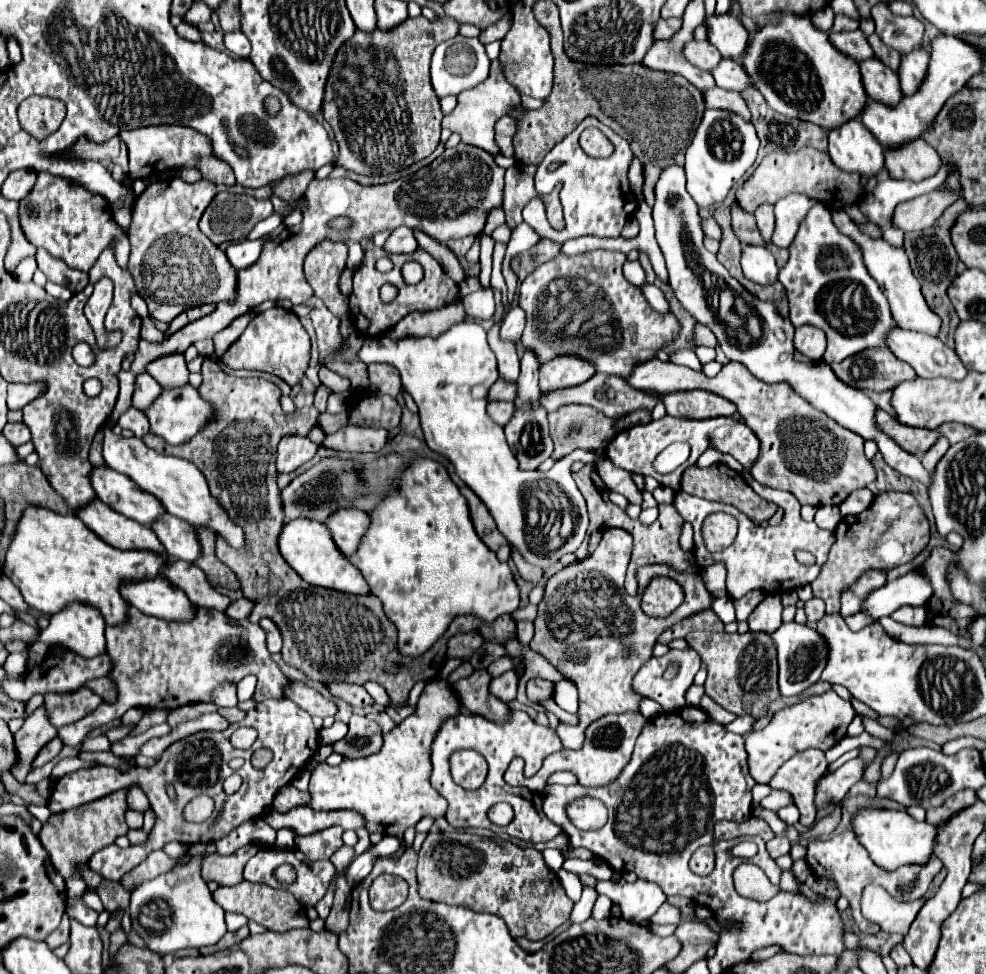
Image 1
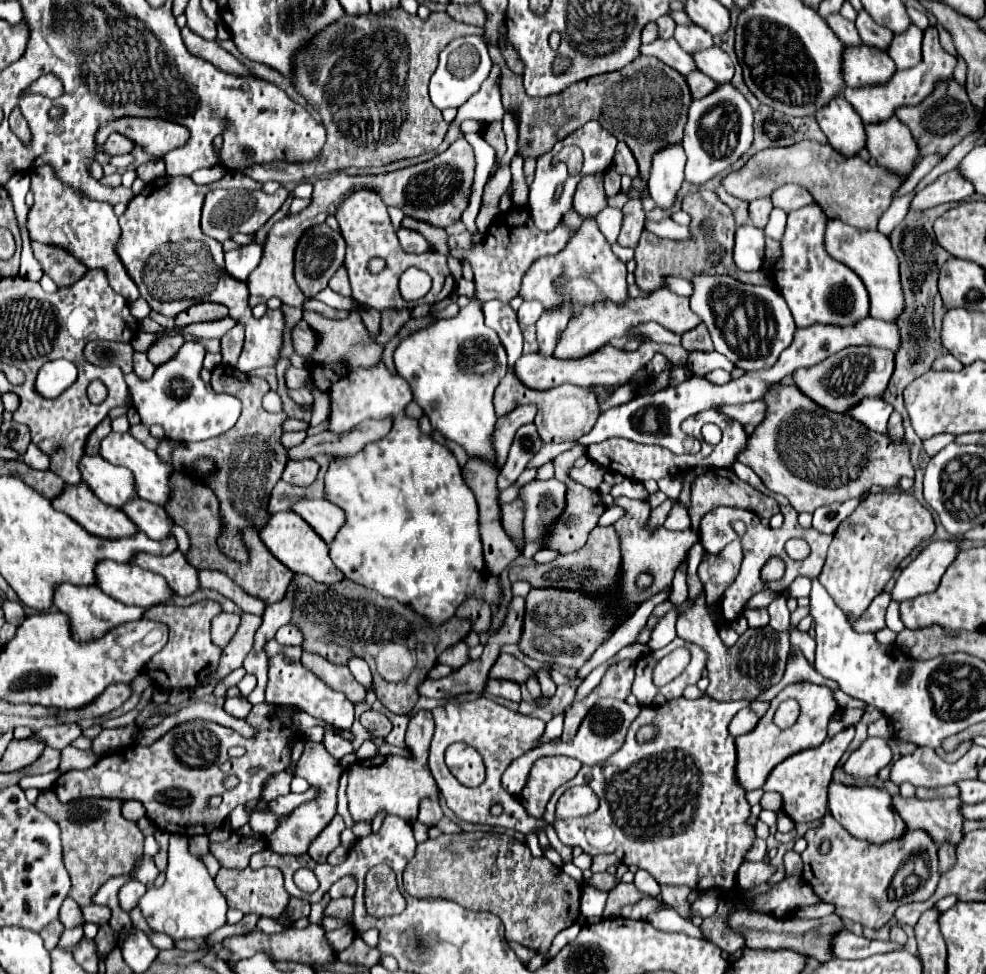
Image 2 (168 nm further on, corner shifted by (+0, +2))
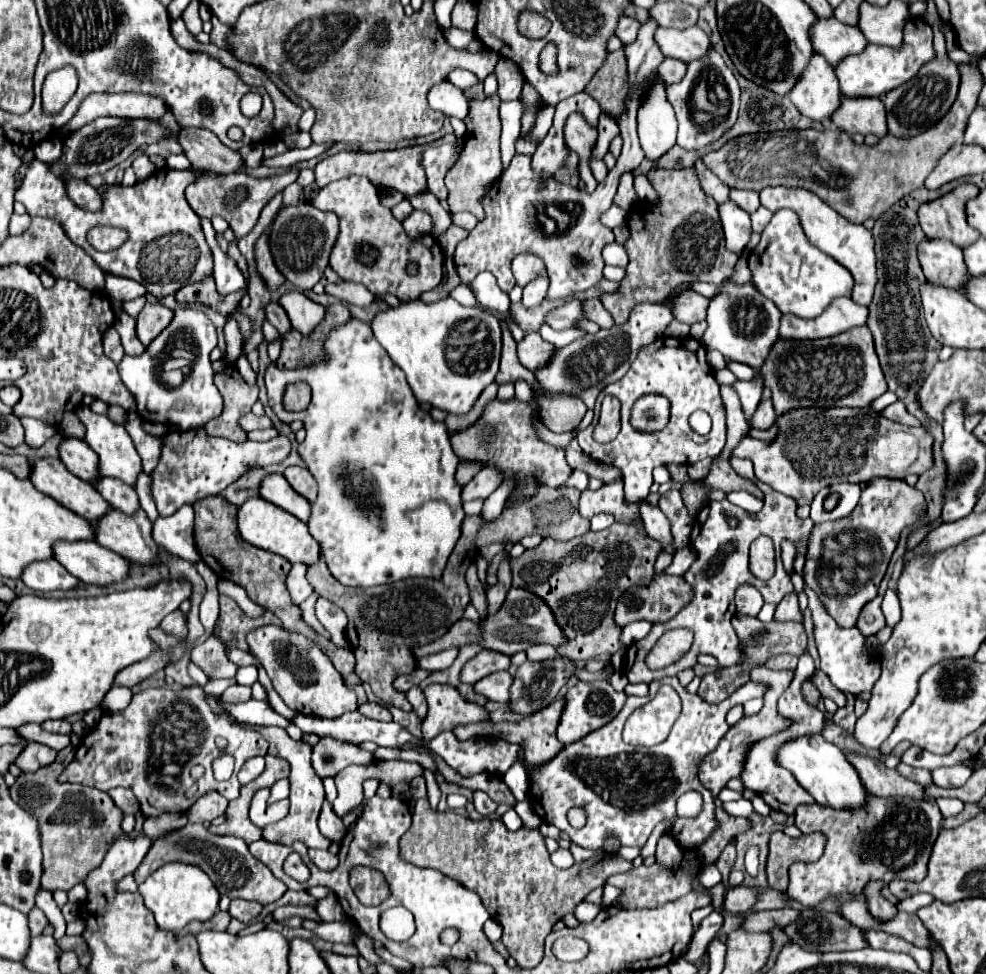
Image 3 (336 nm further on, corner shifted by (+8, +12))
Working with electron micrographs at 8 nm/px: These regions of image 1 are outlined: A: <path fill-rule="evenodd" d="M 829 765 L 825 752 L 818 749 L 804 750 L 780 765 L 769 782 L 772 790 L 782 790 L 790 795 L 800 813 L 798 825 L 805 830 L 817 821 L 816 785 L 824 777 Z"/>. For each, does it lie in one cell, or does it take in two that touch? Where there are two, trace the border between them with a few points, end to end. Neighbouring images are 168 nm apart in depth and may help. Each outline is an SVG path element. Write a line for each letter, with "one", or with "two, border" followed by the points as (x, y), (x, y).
A: one

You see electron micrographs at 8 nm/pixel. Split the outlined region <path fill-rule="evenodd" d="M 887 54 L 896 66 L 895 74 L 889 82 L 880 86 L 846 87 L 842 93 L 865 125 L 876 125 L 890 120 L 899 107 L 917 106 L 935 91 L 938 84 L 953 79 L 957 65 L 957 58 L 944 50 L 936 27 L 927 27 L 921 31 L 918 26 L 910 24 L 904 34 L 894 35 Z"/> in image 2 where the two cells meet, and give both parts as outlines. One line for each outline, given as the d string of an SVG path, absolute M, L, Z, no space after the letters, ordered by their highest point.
M910 24L904 34L894 35L887 54L893 59L896 70L908 70L921 62L923 37L924 31L914 24Z
M927 27L922 41L922 59L917 66L908 70L896 70L889 82L880 86L846 87L842 96L853 106L865 125L876 125L893 118L899 107L917 106L923 102L938 84L953 79L956 65L957 58L946 52L941 44L938 28Z

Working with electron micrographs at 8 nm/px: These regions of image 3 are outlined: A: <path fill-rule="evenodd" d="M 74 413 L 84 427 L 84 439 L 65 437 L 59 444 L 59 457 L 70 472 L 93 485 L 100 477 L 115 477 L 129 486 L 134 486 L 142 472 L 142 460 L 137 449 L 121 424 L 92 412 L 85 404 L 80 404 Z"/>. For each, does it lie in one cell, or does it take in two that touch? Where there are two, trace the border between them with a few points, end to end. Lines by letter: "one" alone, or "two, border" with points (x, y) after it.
A: two, border (84, 438), (84, 442), (97, 458), (97, 470), (100, 476)

